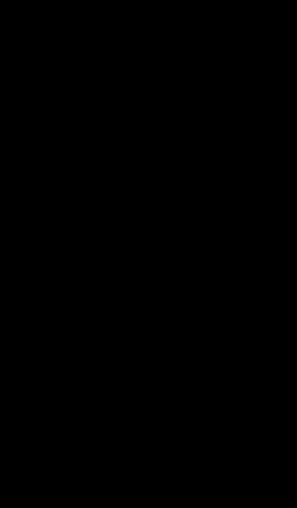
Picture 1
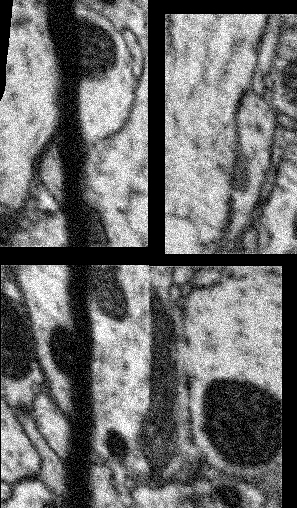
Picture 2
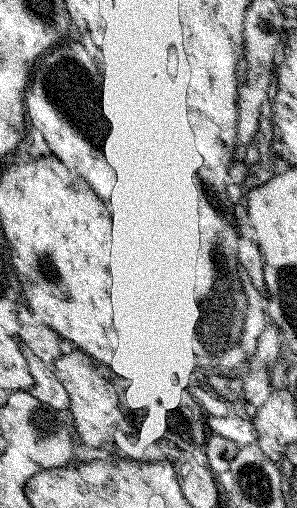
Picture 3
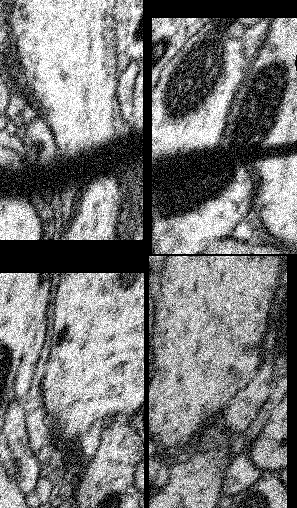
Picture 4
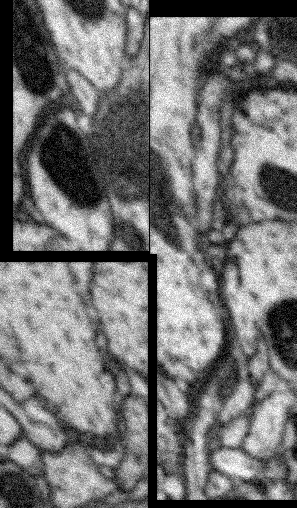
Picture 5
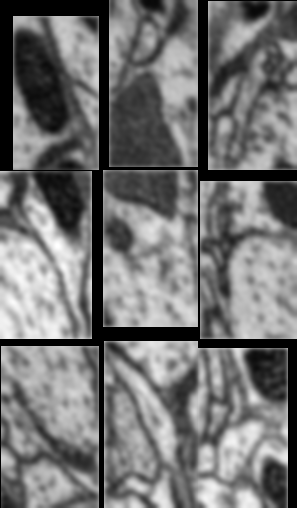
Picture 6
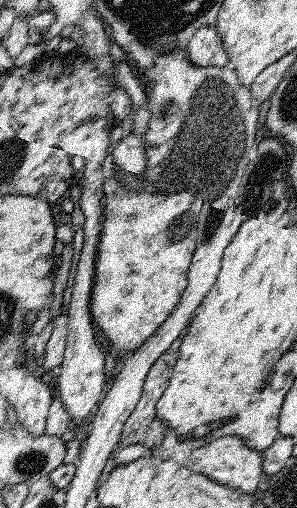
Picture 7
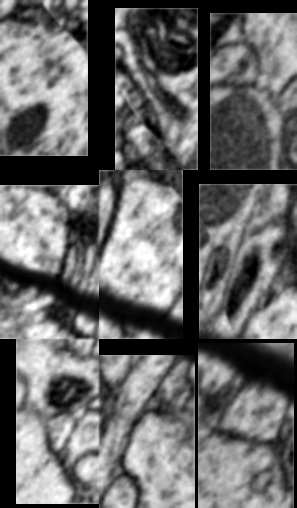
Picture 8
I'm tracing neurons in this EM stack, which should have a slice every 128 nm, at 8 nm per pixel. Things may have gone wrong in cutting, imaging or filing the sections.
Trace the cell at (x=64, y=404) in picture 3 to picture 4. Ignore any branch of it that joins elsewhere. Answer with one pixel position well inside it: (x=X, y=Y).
(x=238, y=473)

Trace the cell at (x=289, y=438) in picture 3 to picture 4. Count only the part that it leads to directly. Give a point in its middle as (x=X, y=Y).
(x=7, y=506)

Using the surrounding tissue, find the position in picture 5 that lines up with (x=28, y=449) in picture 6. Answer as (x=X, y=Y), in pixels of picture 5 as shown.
(x=40, y=444)

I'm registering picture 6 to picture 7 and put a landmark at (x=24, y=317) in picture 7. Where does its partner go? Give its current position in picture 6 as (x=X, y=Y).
(x=245, y=357)

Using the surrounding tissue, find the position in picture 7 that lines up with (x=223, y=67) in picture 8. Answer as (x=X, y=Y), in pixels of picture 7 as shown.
(x=207, y=52)

